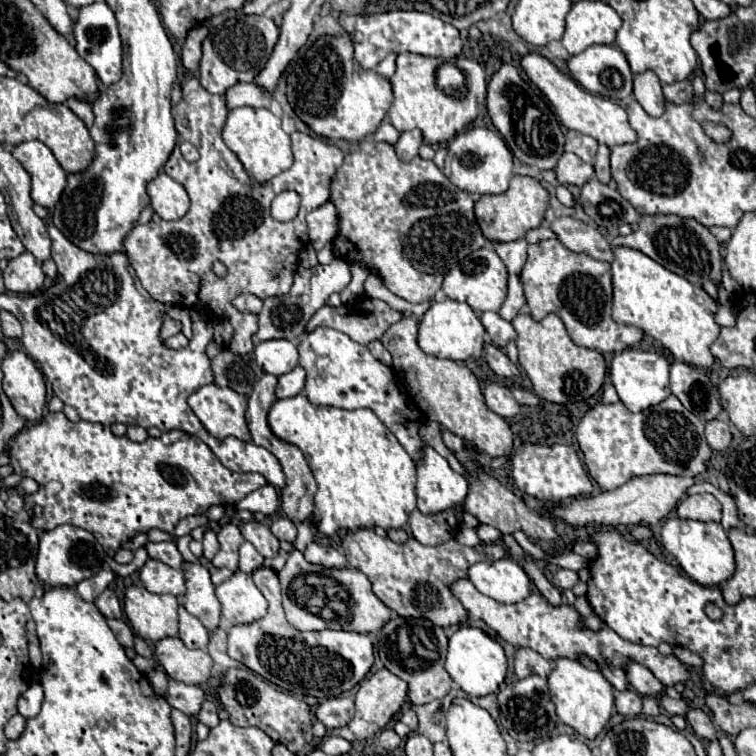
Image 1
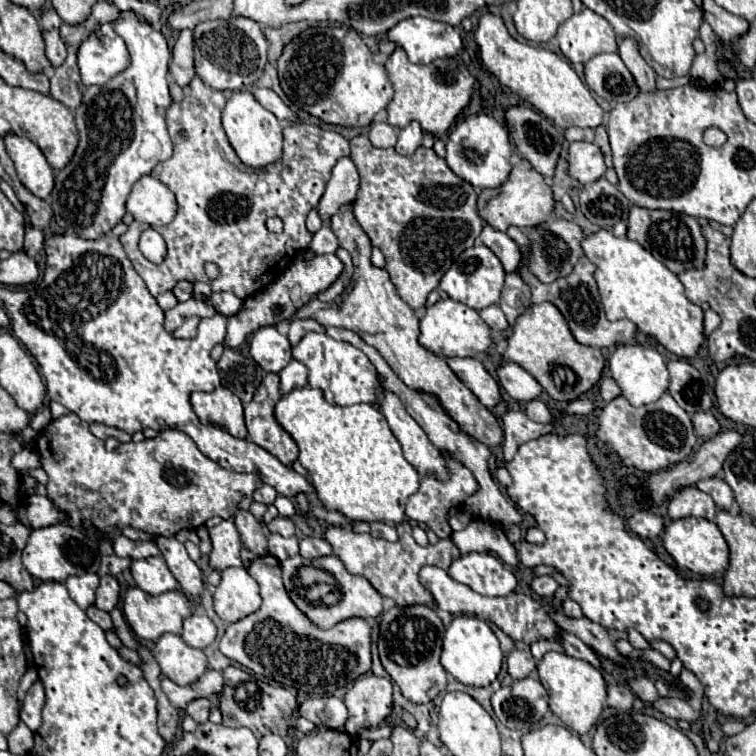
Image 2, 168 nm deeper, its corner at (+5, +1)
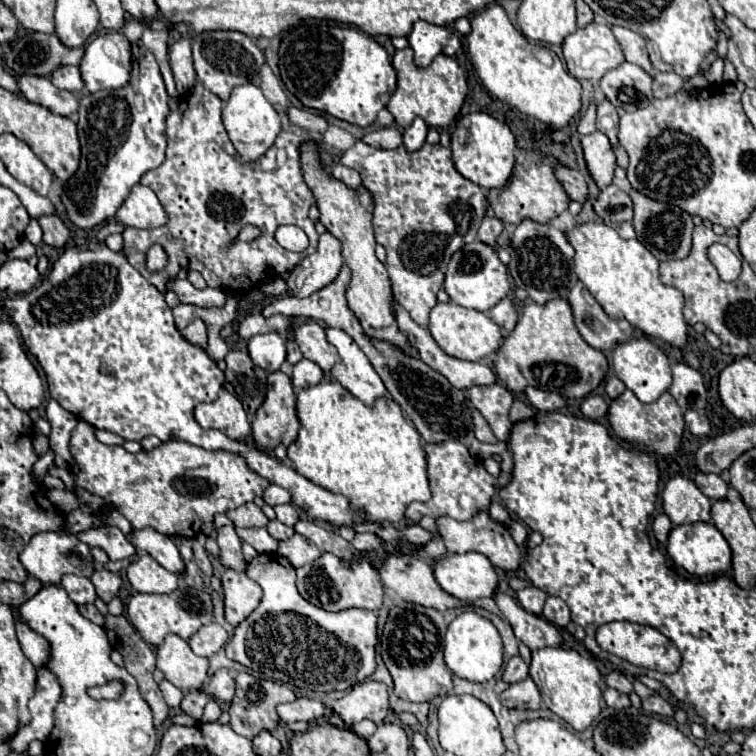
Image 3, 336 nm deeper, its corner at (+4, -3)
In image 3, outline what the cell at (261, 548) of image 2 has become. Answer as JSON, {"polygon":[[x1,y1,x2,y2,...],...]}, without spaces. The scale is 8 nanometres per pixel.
{"polygon":[[253,502,249,504,243,504,235,510,229,510,227,516,233,520,233,524,237,528,261,528,261,526,267,526,267,516,261,512,259,506,255,506]]}

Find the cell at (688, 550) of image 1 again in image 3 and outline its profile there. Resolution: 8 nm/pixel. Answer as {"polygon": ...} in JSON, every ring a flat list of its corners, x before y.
{"polygon":[[695,522,685,526,673,526,667,540,667,554,673,558,673,562,681,568,685,568,689,574,705,576,705,574,721,574,731,568,731,548,723,534,715,528,715,524,707,522]]}

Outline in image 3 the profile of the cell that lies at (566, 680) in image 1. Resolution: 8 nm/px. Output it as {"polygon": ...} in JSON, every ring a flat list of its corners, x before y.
{"polygon":[[542,648,531,653,529,676,541,693,549,695,547,708,563,718,573,730,583,732,601,714,601,672,599,668,567,648]]}

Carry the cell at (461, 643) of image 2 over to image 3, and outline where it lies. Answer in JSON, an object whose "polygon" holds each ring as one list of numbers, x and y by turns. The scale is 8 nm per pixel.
{"polygon":[[473,610,461,612,447,628,445,636,445,664,447,668,469,682,489,682,503,666,503,644,497,628]]}

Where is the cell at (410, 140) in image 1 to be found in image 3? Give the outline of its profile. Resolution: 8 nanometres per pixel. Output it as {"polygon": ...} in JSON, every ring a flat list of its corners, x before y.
{"polygon":[[415,118,413,124,403,132,403,144,407,152,419,150,425,144,425,136,427,136,427,124,421,118]]}

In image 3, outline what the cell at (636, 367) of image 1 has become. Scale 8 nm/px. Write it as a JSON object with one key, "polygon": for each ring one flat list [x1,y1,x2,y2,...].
{"polygon":[[639,338,639,340,629,340,619,344,613,350,613,370,617,374,617,378,645,404,655,402,661,394,665,394,671,386,671,368,669,368,669,360,659,350,651,340,647,338]]}

